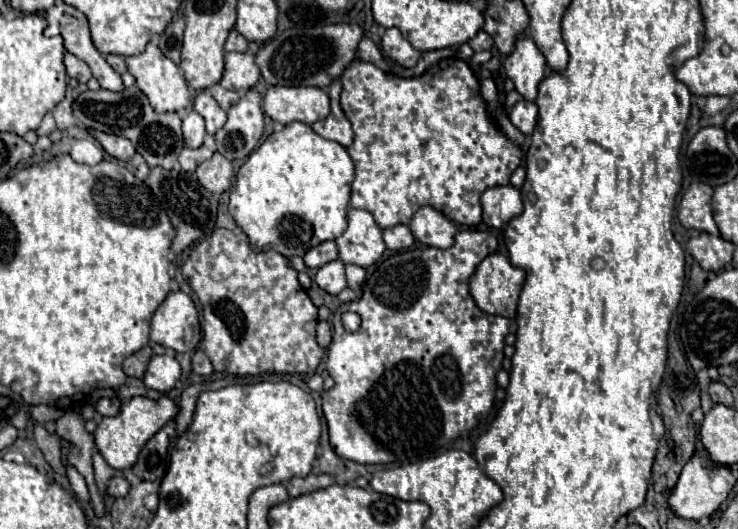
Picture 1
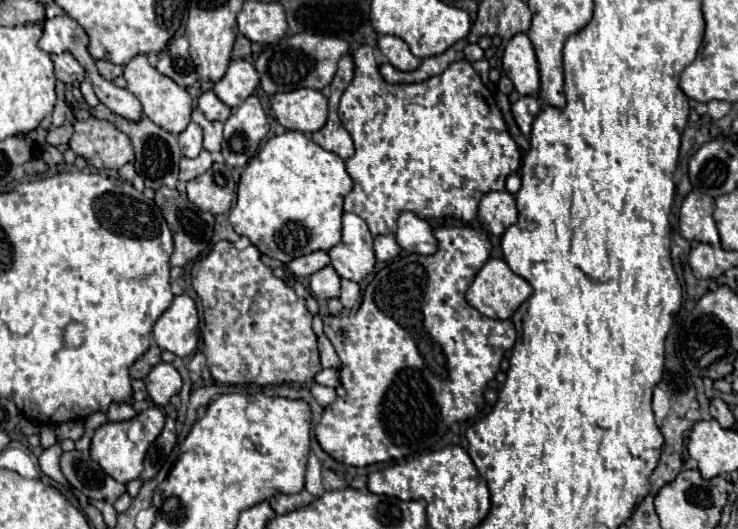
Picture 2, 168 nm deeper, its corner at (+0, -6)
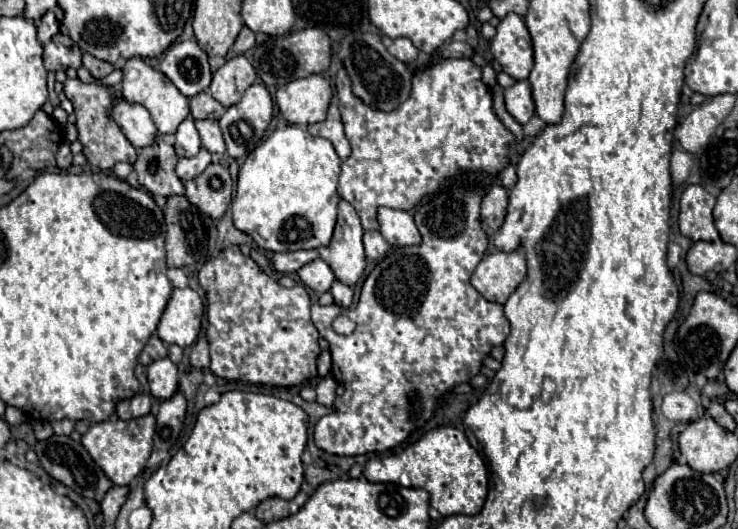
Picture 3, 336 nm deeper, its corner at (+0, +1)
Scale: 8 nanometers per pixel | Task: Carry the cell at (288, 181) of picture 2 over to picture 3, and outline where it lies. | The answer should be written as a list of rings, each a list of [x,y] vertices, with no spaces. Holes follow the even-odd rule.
[[[288,125],[284,129],[276,129],[268,135],[264,143],[260,143],[244,161],[238,173],[238,191],[232,201],[232,217],[234,225],[248,233],[260,249],[266,251],[298,251],[298,249],[318,249],[328,245],[332,239],[334,223],[336,223],[336,207],[340,195],[336,191],[340,175],[340,159],[332,147],[332,143],[324,137],[312,137],[306,129],[298,125]]]

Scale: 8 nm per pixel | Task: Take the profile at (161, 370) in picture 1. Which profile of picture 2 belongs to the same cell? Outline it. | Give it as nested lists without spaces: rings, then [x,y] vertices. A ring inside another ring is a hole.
[[[160,362],[156,364],[156,368],[150,370],[150,374],[144,378],[148,394],[152,396],[152,400],[158,406],[166,406],[170,402],[170,398],[182,388],[182,378],[178,374],[178,370],[172,364]]]

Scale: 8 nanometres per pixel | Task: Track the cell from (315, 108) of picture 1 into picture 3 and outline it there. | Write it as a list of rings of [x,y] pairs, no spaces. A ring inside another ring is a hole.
[[[322,75],[290,81],[276,91],[276,103],[288,123],[310,125],[324,121],[332,99],[332,87]]]

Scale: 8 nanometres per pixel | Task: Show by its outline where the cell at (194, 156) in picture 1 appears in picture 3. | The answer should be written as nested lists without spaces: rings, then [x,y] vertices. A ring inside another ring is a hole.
[[[200,149],[200,153],[196,157],[190,159],[180,159],[176,165],[176,173],[182,181],[190,181],[192,177],[198,177],[212,161],[212,155],[206,149]]]

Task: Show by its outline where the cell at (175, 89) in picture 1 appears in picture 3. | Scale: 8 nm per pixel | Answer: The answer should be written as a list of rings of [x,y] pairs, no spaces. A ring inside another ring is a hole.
[[[140,57],[128,59],[122,73],[124,73],[124,79],[122,79],[124,99],[138,103],[138,105],[144,105],[148,109],[154,125],[158,127],[160,135],[174,135],[176,127],[190,115],[188,99],[176,89],[176,85],[172,85],[172,81],[168,81],[168,77],[164,77],[164,73],[146,65],[144,59],[140,59]]]

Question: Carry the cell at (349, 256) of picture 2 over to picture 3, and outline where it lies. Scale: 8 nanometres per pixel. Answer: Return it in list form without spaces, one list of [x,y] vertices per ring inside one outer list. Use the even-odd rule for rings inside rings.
[[[340,199],[332,241],[326,247],[320,247],[318,253],[330,265],[336,279],[344,281],[346,285],[356,285],[366,267],[362,233],[358,213],[348,201]]]

